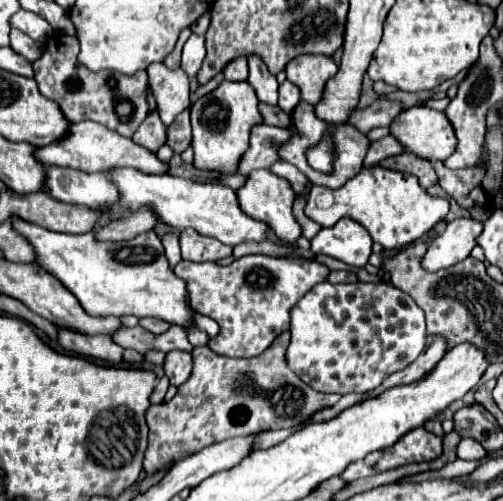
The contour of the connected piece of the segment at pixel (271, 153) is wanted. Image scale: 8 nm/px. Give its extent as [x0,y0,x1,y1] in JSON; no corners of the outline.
[234,124,290,174]

